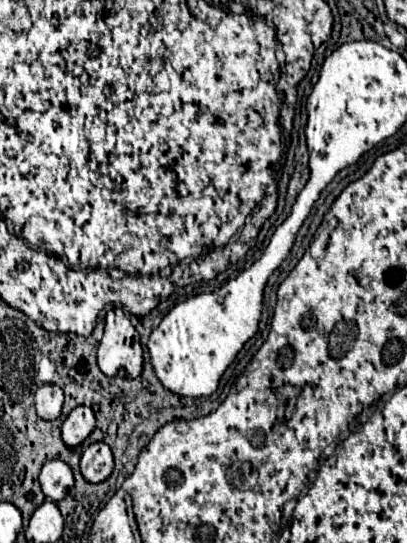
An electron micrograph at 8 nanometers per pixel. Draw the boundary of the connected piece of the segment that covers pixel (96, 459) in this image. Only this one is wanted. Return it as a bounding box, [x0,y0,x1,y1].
[80,441,114,483]

